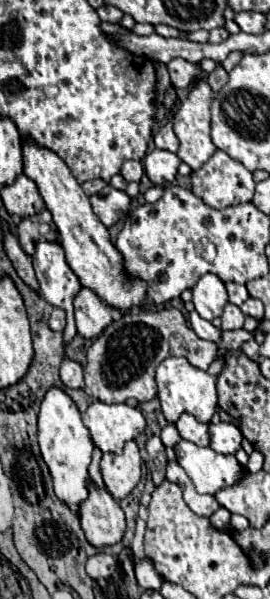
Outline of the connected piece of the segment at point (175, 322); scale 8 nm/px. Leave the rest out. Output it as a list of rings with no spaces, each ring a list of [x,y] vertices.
[[[133,309],[125,313],[119,321],[113,321],[103,333],[93,341],[87,351],[85,365],[85,393],[103,403],[125,403],[137,399],[139,403],[151,401],[157,395],[155,369],[167,357],[185,357],[193,367],[207,371],[211,361],[217,357],[217,349],[239,350],[245,341],[253,339],[253,333],[245,329],[223,331],[221,343],[205,341],[195,335],[187,325],[179,309]]]

